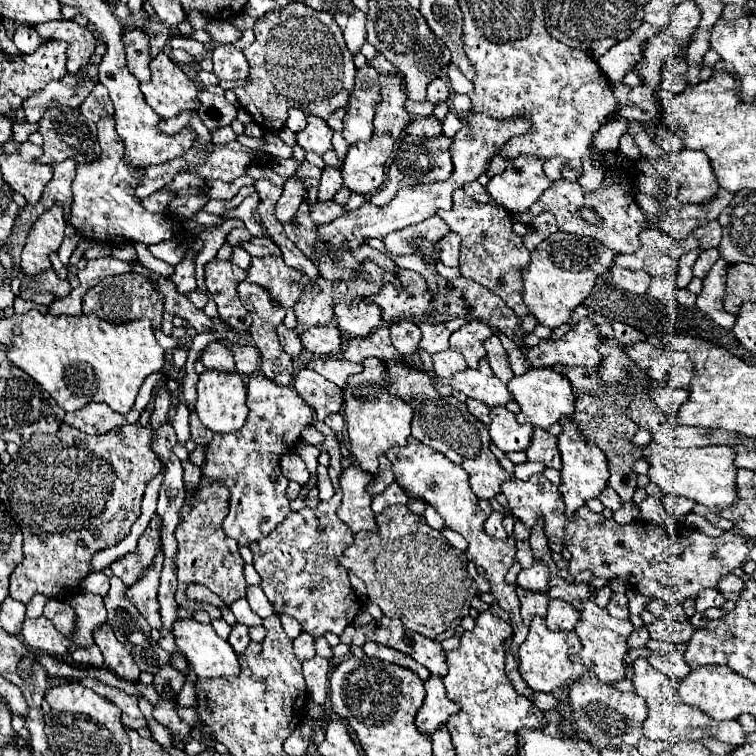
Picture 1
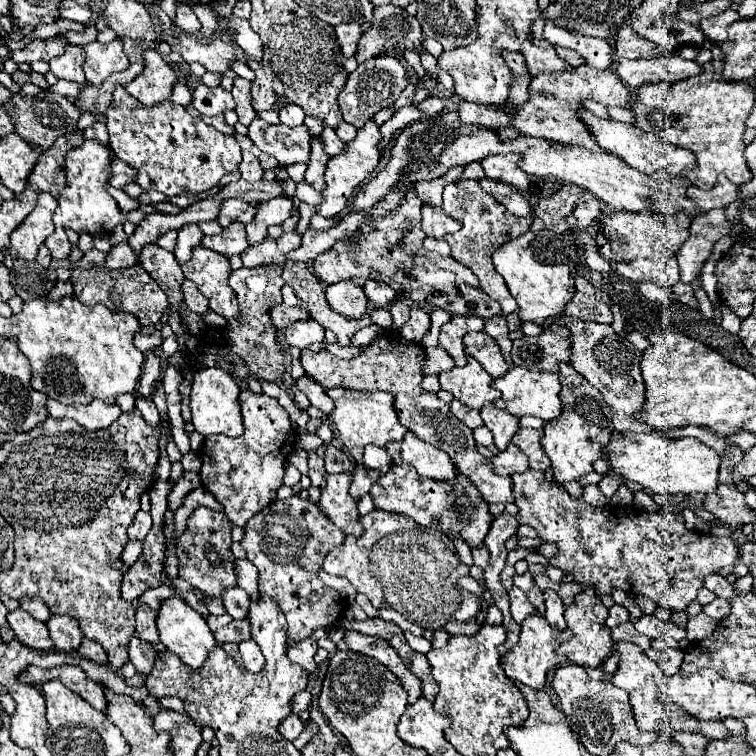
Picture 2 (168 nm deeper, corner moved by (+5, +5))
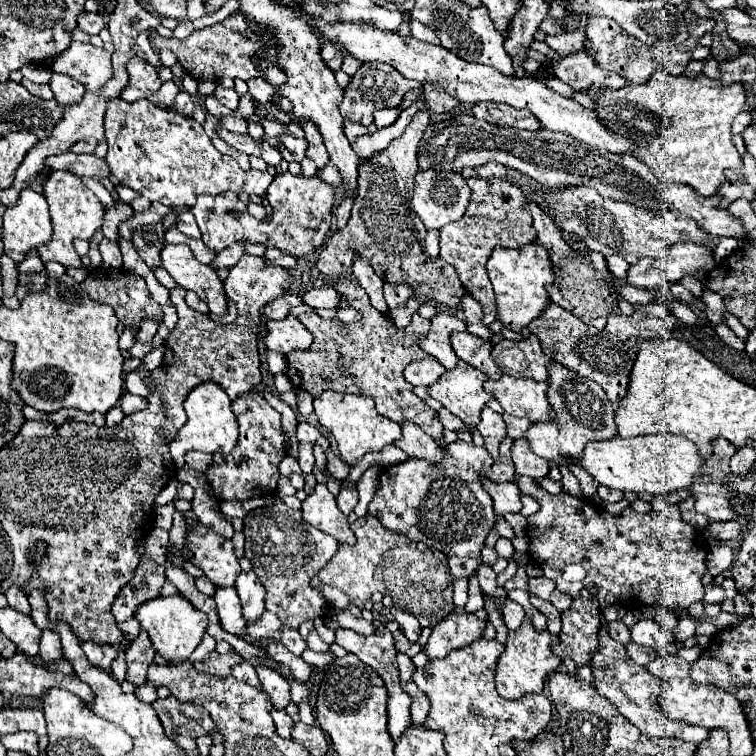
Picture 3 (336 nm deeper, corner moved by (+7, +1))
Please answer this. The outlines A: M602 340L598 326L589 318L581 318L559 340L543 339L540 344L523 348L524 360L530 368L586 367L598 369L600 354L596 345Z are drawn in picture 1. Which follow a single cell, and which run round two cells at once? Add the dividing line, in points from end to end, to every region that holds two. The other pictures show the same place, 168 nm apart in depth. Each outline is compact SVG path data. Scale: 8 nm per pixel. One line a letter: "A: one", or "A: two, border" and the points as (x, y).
A: one

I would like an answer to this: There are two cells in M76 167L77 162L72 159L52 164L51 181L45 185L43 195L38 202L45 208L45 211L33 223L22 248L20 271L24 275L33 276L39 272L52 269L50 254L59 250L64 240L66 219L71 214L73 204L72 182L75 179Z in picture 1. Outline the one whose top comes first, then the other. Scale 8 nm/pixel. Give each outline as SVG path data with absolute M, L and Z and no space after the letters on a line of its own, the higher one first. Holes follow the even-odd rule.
M67 159L64 162L52 164L51 181L45 185L39 204L49 209L52 204L59 202L64 208L64 217L71 214L73 204L72 182L76 175L77 162Z
M59 202L36 219L22 248L20 271L24 275L33 276L52 269L50 254L57 252L64 240L66 219Z

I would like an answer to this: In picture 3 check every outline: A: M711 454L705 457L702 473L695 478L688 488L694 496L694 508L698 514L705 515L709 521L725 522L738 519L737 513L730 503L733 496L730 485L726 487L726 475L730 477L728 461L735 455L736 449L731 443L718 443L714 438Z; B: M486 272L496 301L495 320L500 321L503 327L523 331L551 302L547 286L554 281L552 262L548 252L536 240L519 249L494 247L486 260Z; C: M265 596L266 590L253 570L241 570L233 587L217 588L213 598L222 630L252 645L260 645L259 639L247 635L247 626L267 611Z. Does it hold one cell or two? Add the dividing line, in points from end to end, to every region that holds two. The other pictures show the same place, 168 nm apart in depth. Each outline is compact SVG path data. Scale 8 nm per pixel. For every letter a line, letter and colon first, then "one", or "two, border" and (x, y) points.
A: one
B: one
C: two, border (234, 586), (239, 597), (242, 614), (249, 623)

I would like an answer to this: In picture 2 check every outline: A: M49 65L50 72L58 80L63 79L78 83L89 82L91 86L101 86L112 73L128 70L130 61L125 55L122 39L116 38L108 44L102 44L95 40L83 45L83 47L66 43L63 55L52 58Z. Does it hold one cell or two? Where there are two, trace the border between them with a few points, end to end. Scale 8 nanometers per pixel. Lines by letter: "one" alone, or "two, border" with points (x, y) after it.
A: two, border (83, 47), (82, 69), (87, 81)

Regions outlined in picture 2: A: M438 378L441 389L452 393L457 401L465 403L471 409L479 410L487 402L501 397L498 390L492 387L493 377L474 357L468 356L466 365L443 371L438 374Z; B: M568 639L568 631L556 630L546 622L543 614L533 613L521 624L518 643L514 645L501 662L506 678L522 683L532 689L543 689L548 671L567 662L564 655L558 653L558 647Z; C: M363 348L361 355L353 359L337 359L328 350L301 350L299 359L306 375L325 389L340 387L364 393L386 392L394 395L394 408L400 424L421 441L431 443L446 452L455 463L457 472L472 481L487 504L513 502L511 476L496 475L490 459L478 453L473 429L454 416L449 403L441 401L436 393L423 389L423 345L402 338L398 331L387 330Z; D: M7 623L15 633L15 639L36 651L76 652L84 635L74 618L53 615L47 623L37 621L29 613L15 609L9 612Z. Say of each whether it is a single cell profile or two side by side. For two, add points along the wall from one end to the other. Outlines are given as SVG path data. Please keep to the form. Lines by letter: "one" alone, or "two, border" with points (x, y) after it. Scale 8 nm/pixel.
A: one
B: one
C: one
D: two, border (46, 623), (49, 638), (55, 649)

